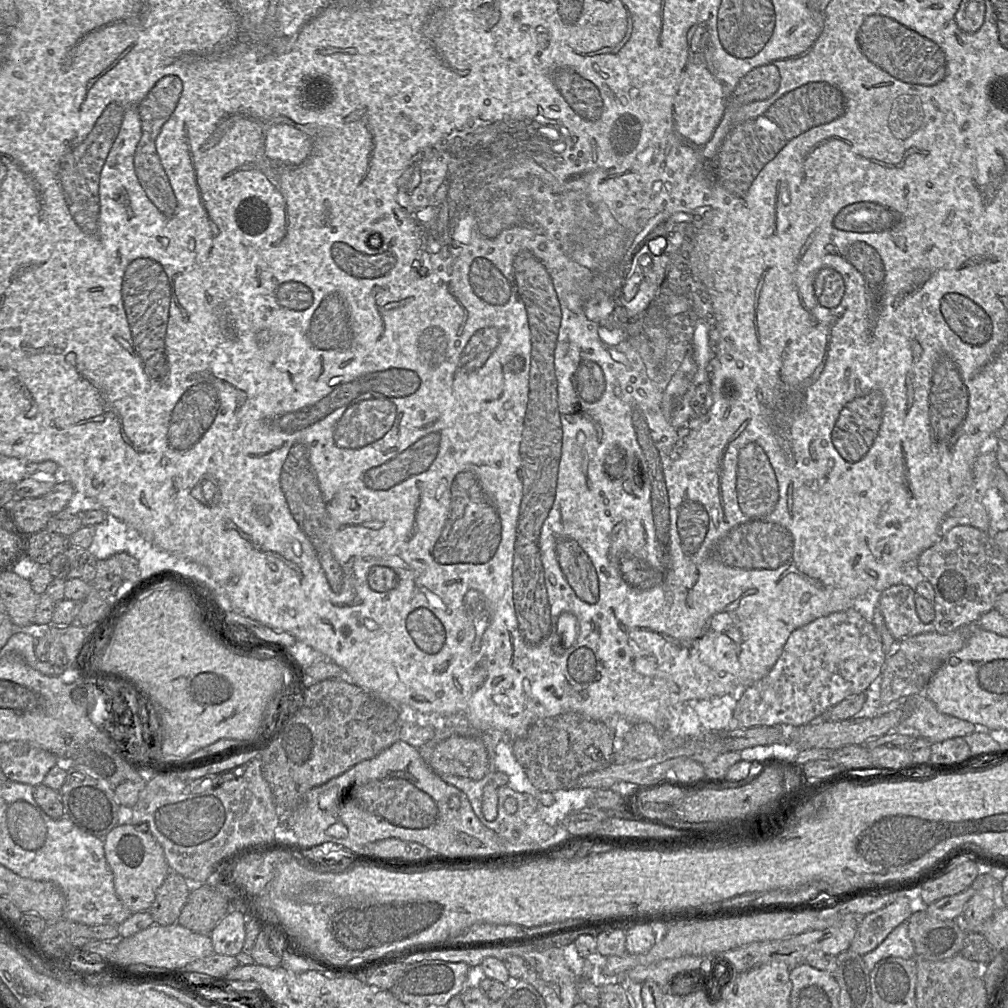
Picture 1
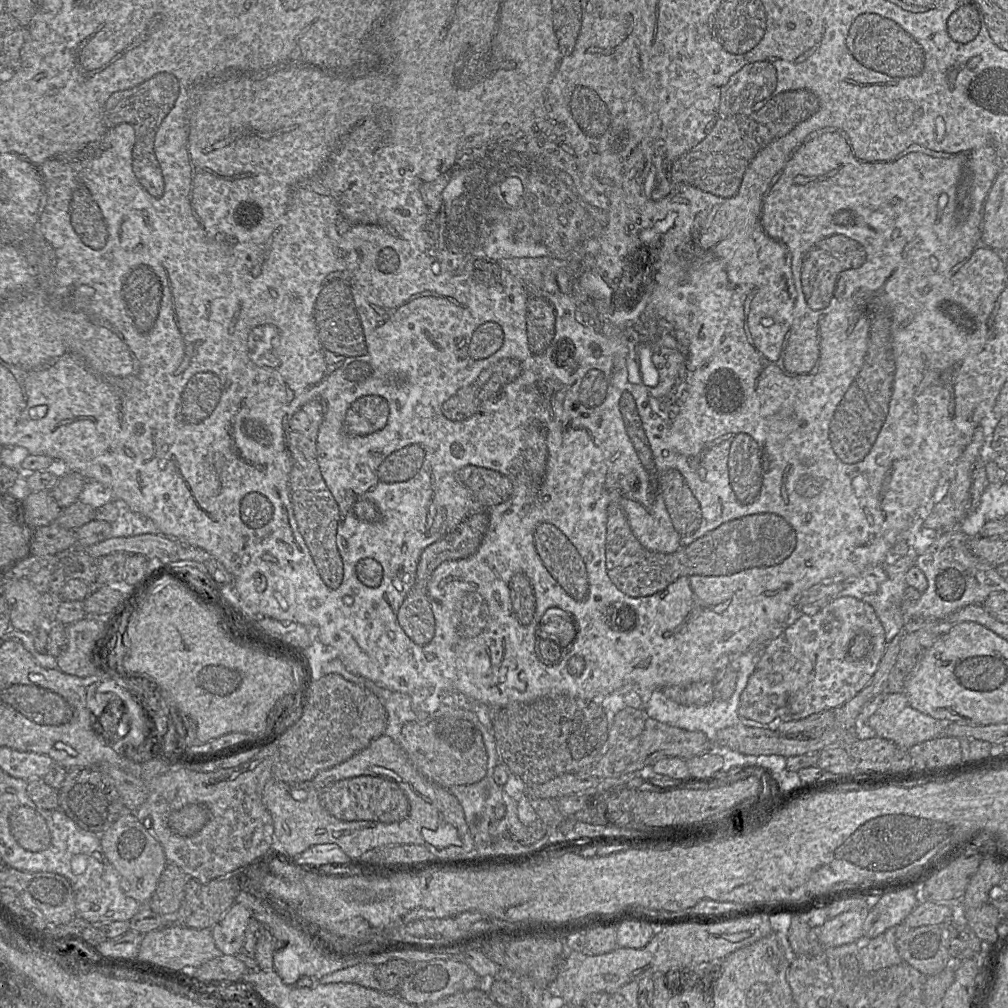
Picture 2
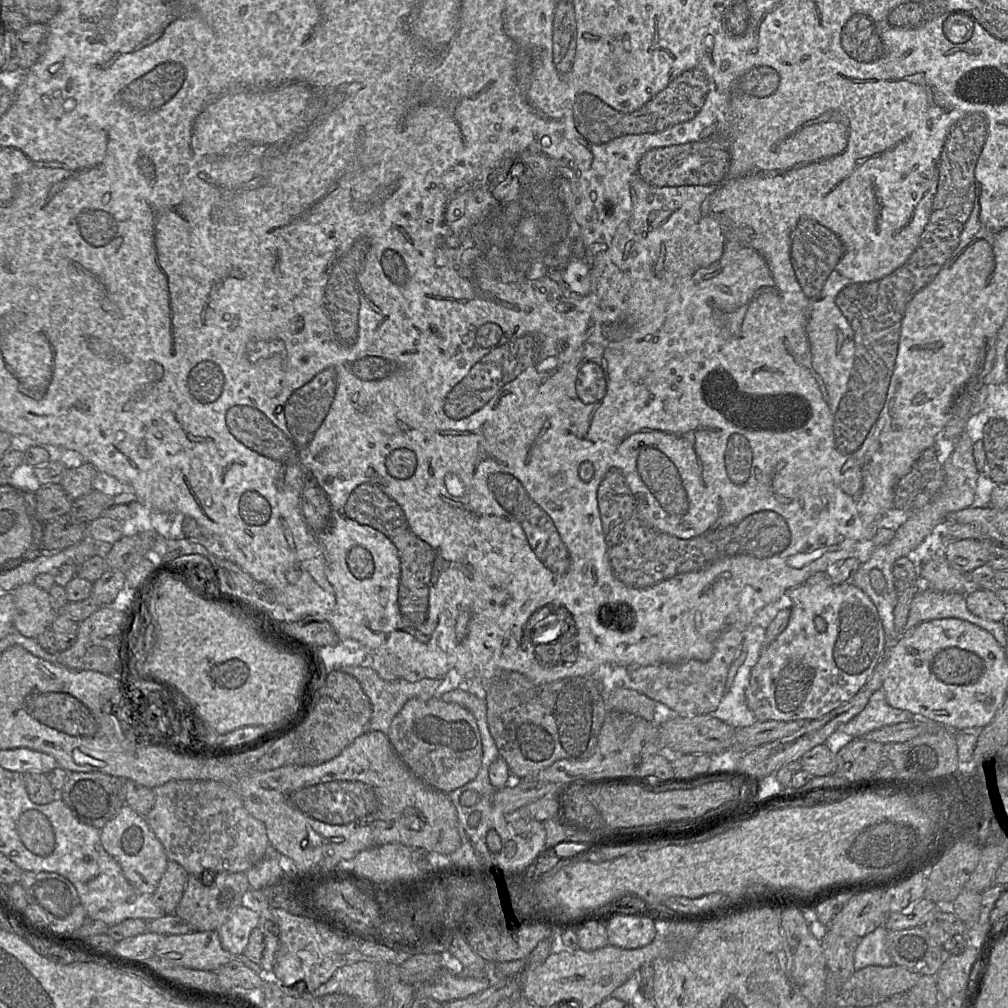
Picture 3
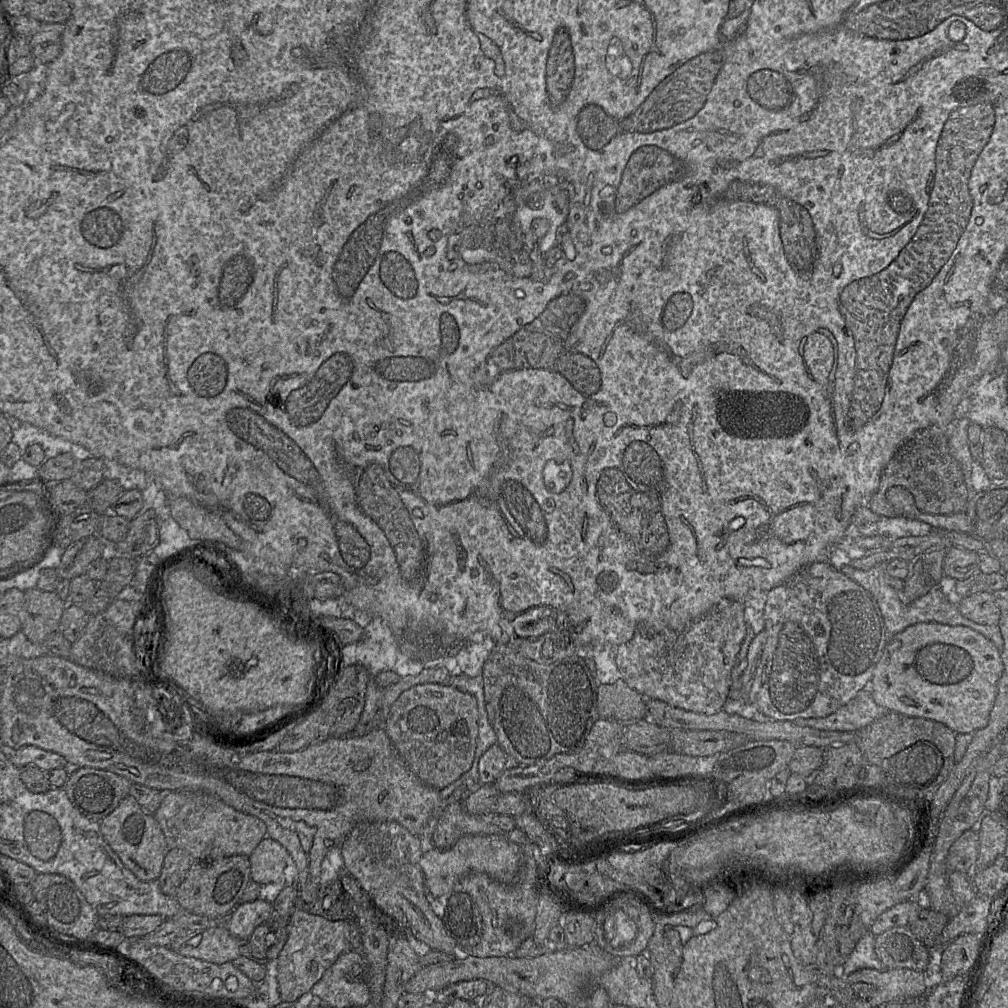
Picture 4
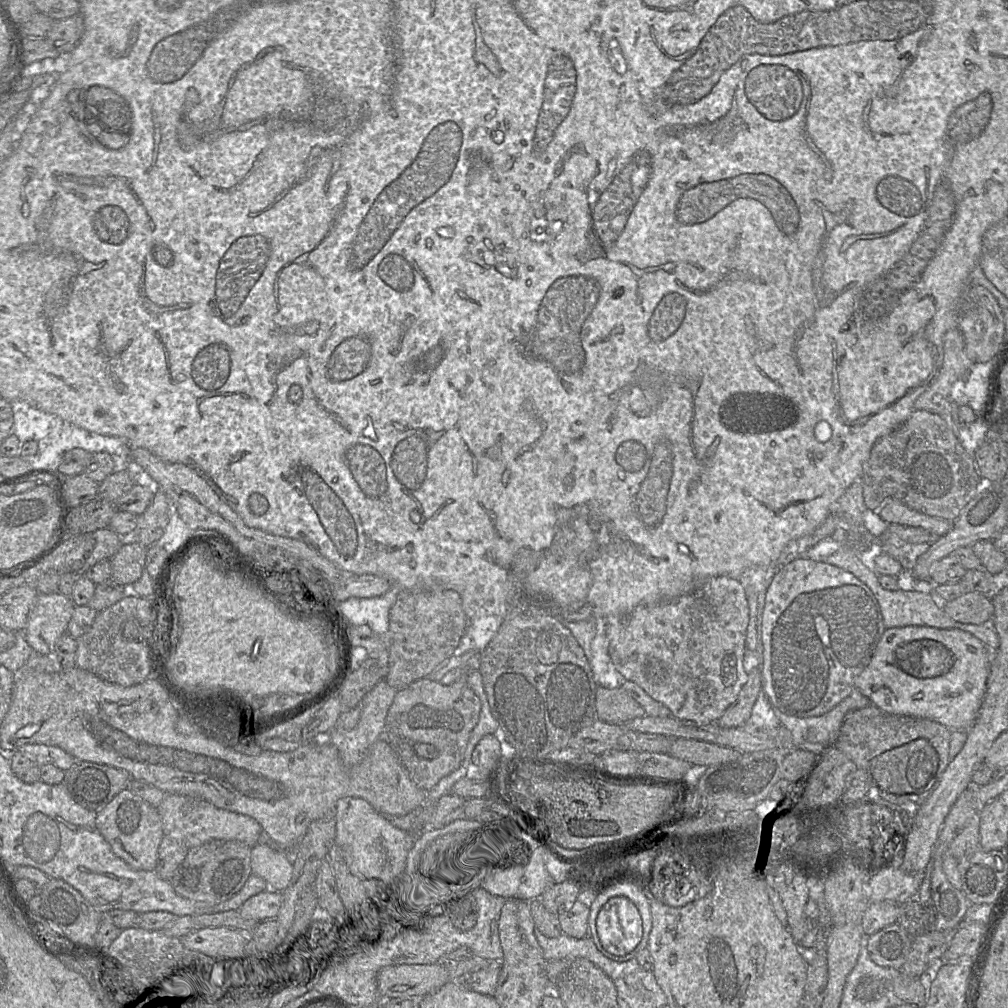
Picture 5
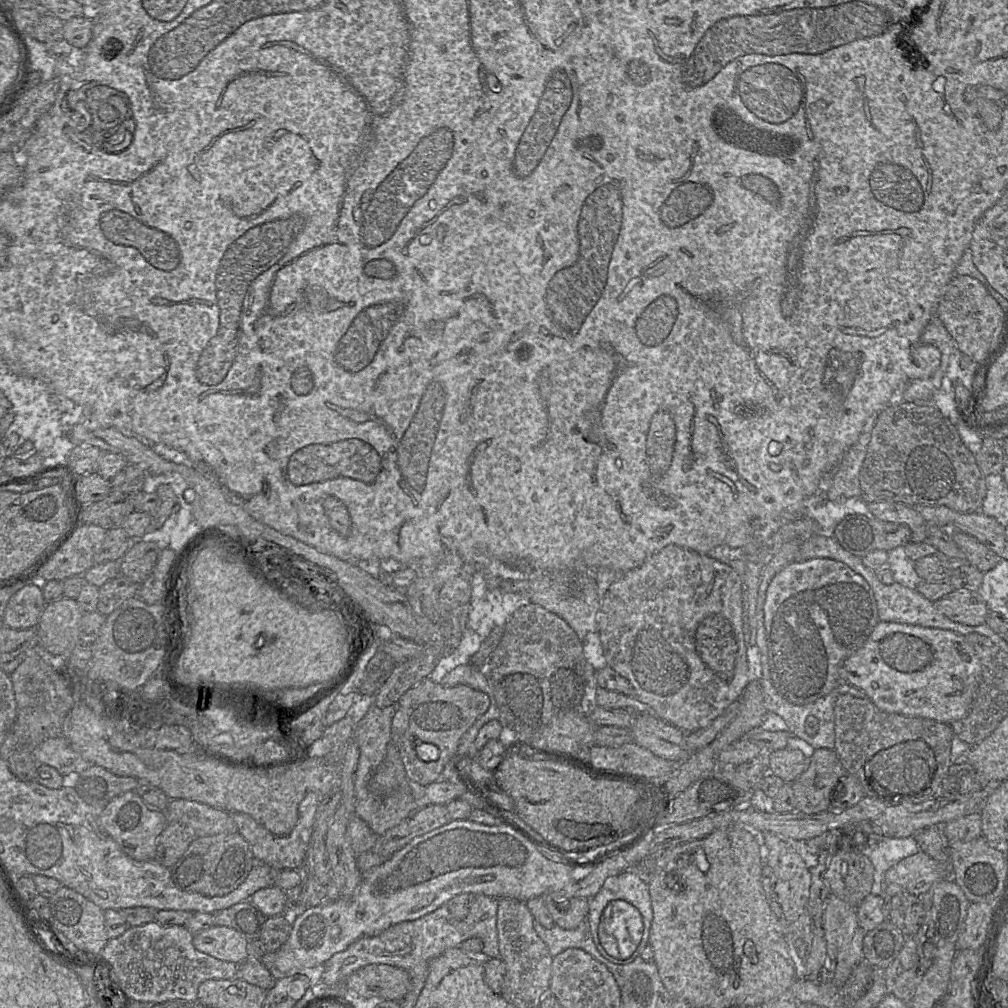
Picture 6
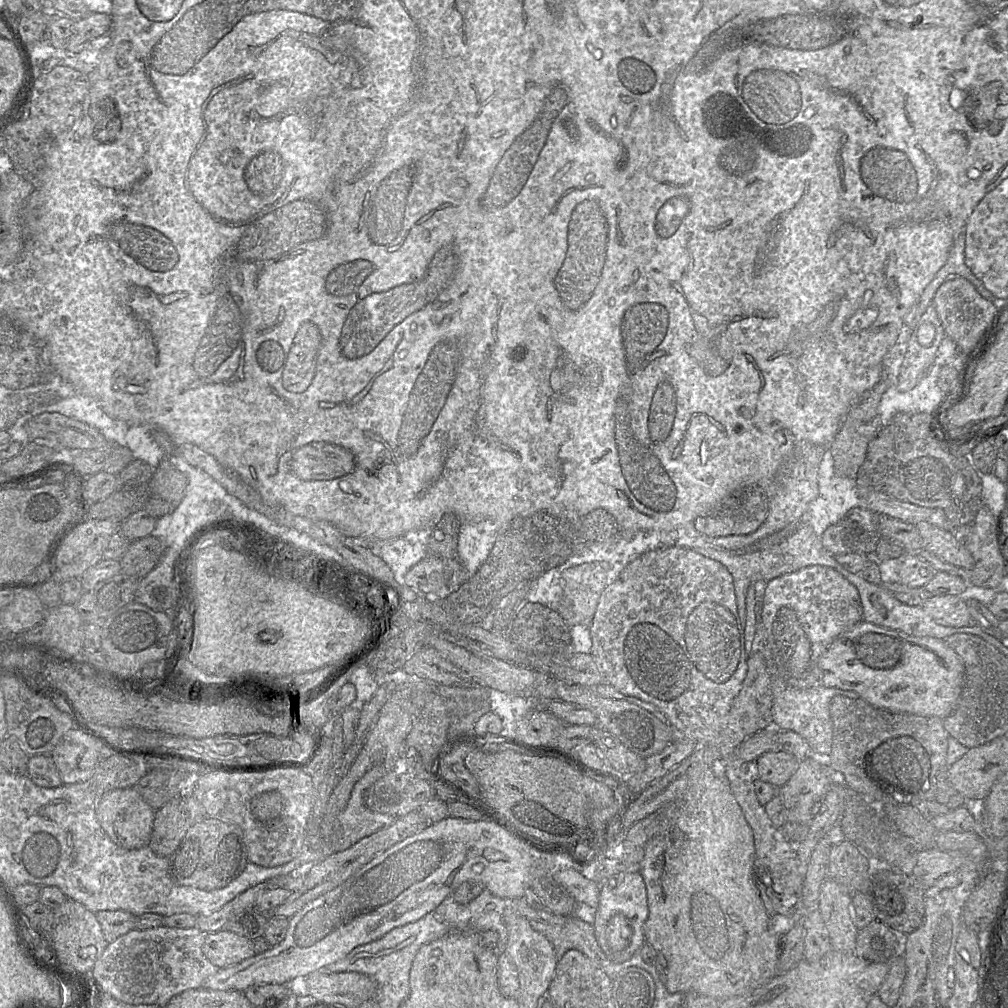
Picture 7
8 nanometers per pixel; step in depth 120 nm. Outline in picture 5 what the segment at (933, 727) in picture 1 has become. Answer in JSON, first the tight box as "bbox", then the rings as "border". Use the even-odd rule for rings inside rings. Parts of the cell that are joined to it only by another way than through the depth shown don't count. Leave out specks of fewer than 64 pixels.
{"bbox":[773,689,870,748],"border":[[[858,689],[852,692],[827,713],[816,717],[796,717],[787,715],[777,708],[773,711],[782,726],[794,737],[794,748],[805,743],[834,745],[839,737],[845,715],[870,705],[870,700]]]}

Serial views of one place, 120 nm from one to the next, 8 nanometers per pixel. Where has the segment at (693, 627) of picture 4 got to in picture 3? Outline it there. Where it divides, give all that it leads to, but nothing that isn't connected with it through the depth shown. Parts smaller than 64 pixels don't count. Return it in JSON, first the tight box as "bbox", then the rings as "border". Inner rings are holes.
{"bbox":[628,629,745,716],"border":[[[728,629],[715,642],[712,657],[707,661],[687,660],[649,666],[628,666],[636,690],[655,702],[660,702],[677,715],[695,716],[712,713],[726,692],[726,678],[736,653],[742,646],[745,630]]]}

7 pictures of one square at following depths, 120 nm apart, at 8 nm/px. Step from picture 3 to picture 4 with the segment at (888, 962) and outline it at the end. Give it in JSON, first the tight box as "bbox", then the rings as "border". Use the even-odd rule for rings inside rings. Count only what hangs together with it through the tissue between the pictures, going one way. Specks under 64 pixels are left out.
{"bbox":[838,930,888,976],"border":[[[867,930],[844,965],[839,969],[838,976],[848,976],[863,968],[887,971],[888,968],[882,963],[876,954],[875,939],[876,936]]]}

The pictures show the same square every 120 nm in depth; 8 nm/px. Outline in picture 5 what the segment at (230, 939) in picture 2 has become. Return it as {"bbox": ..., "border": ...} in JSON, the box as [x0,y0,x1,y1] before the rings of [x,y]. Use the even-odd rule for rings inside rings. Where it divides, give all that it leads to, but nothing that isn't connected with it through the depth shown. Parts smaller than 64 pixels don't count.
{"bbox":[238,887,282,921],"border":[[[268,887],[248,900],[238,909],[241,916],[255,921],[271,920],[277,917],[282,904],[281,892]]]}

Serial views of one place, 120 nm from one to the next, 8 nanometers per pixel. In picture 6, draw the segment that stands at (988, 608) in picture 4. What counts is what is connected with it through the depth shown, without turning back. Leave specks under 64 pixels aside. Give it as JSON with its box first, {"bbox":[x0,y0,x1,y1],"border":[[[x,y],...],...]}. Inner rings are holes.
{"bbox":[934,589,988,626],"border":[[[959,589],[934,602],[939,613],[951,621],[979,626],[985,624],[988,607],[978,591]]]}

